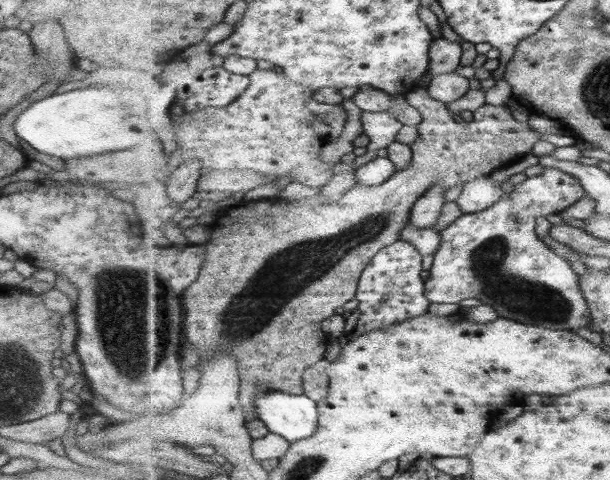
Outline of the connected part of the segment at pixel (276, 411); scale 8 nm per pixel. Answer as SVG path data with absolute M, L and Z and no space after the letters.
M263 391L255 400L258 418L269 428L269 432L280 434L292 443L310 439L320 425L320 406L306 393L293 394L287 391Z

